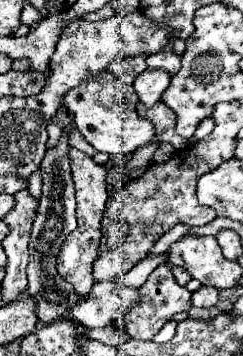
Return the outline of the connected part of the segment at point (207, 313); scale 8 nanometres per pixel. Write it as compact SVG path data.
M192 306L192 308L188 311L188 316L194 319L201 319L208 322L208 320L212 320L212 318L216 318L218 314L222 314L222 310L220 308L196 308Z

